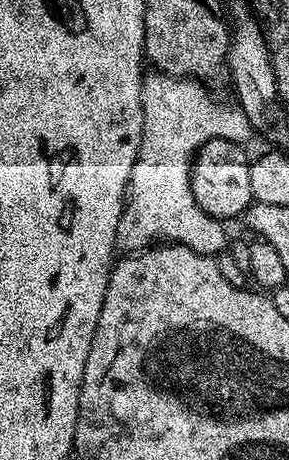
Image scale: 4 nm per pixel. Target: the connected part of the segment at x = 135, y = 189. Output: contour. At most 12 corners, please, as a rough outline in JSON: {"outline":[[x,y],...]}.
{"outline":[[141,80],[143,133],[117,241],[222,250],[189,173],[212,139],[248,144],[204,82]]}

